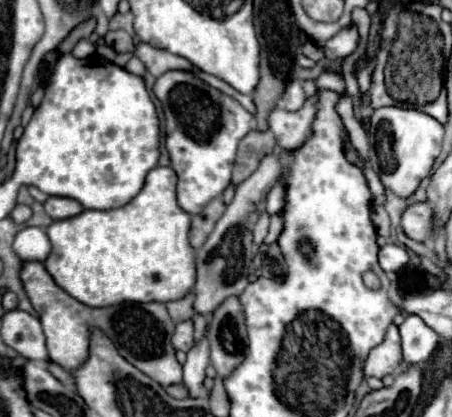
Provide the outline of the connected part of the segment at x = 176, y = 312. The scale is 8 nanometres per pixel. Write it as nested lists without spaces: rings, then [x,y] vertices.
[[[189,293],[183,299],[177,299],[177,301],[167,303],[167,311],[169,311],[169,315],[173,317],[175,323],[181,323],[181,321],[191,319],[195,315],[193,301],[195,301],[195,293]]]

